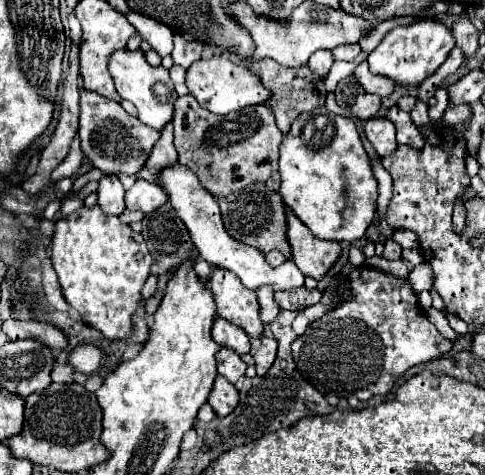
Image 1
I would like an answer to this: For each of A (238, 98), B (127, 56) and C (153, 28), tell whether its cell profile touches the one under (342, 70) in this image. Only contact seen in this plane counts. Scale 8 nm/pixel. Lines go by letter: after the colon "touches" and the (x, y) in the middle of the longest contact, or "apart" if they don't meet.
A: apart
B: apart
C: apart

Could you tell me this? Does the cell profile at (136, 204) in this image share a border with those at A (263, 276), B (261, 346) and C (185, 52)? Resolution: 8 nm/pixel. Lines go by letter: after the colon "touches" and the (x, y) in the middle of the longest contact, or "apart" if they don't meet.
A: touches (164, 190)
B: apart
C: apart

